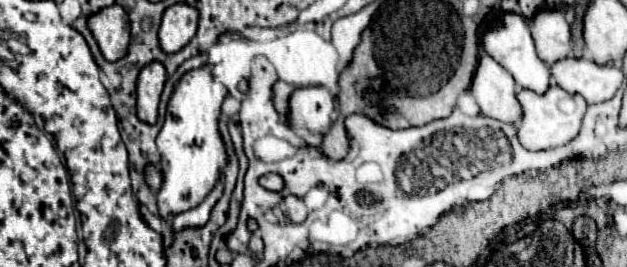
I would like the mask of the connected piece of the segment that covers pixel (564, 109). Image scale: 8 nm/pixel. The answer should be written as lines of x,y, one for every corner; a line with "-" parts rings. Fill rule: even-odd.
551,86
543,96
531,92
531,90
521,90
517,94
521,106
523,106
523,118
519,122
519,142
527,150
551,150
569,144
581,130
581,120
587,110
587,102
577,96
561,90
559,86

